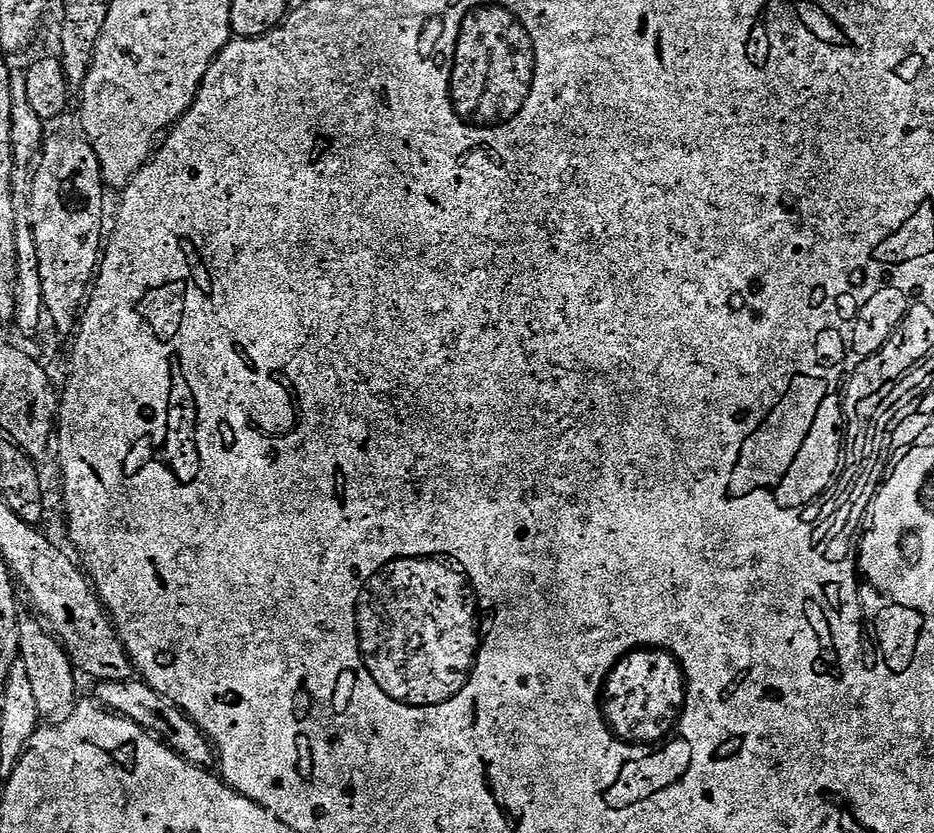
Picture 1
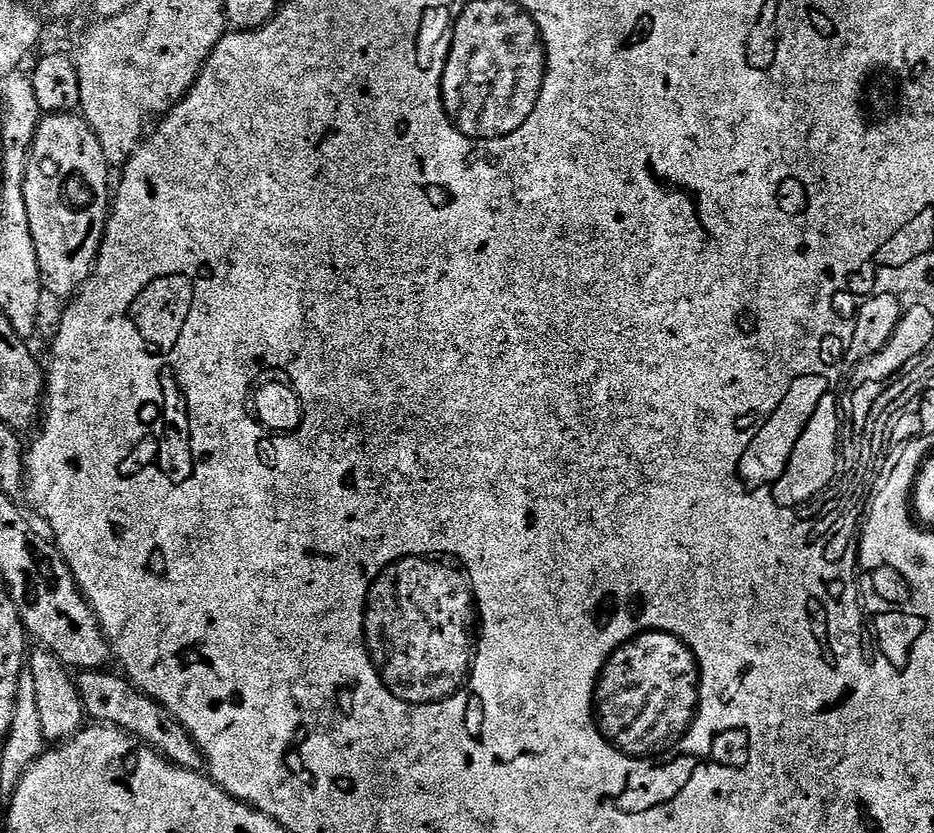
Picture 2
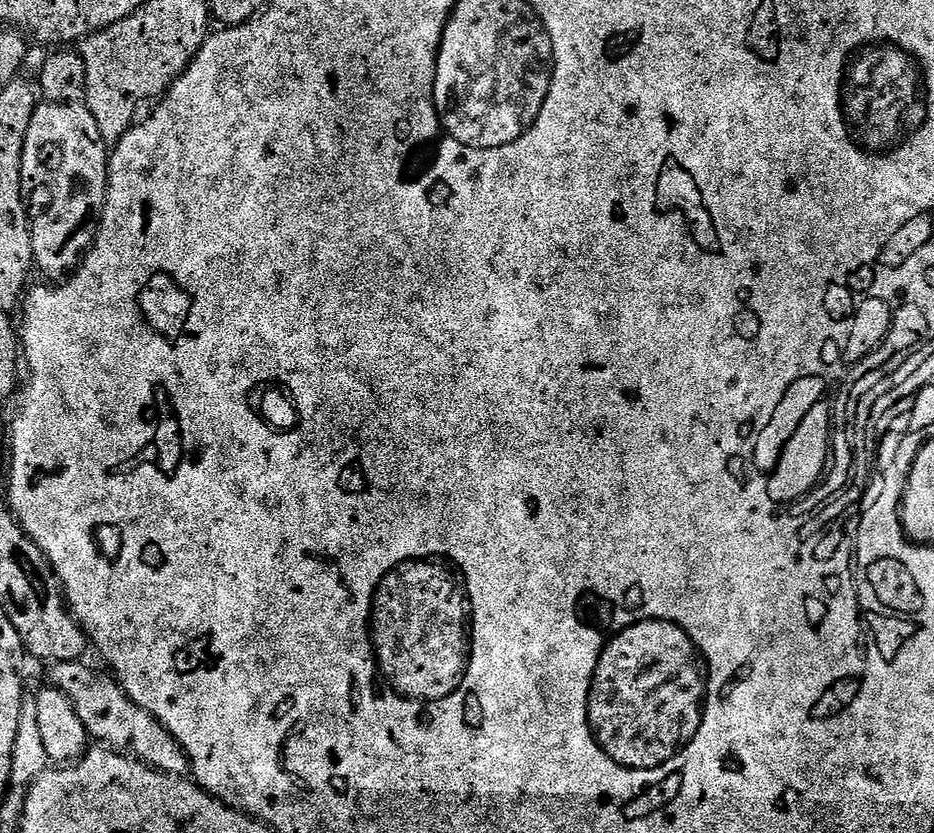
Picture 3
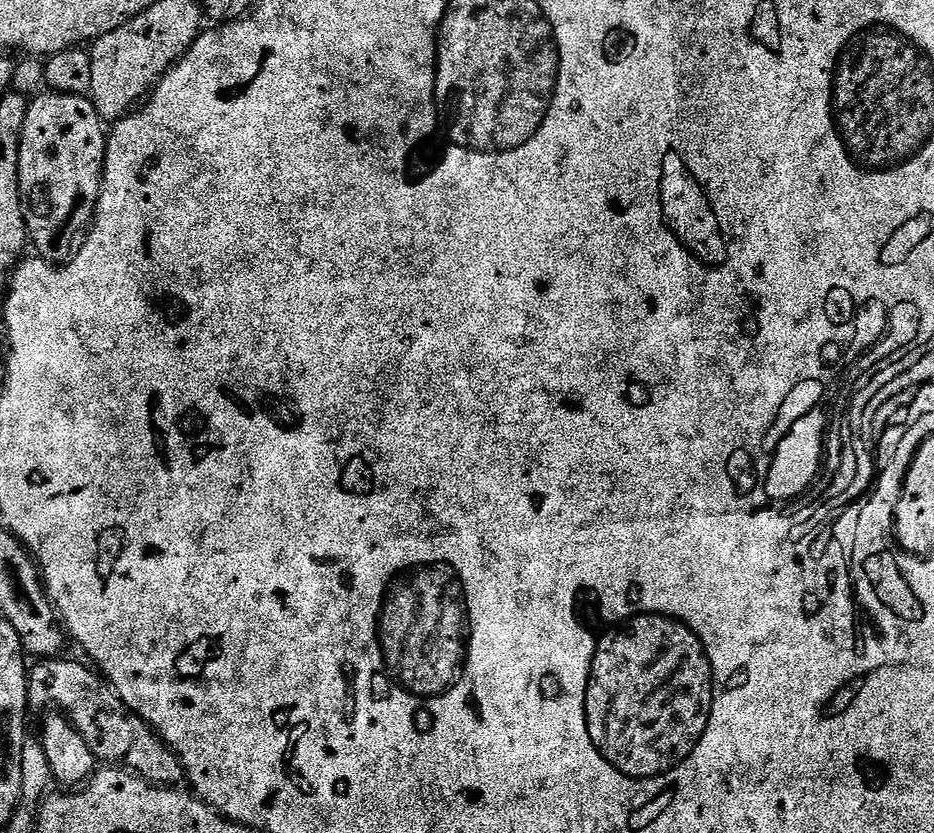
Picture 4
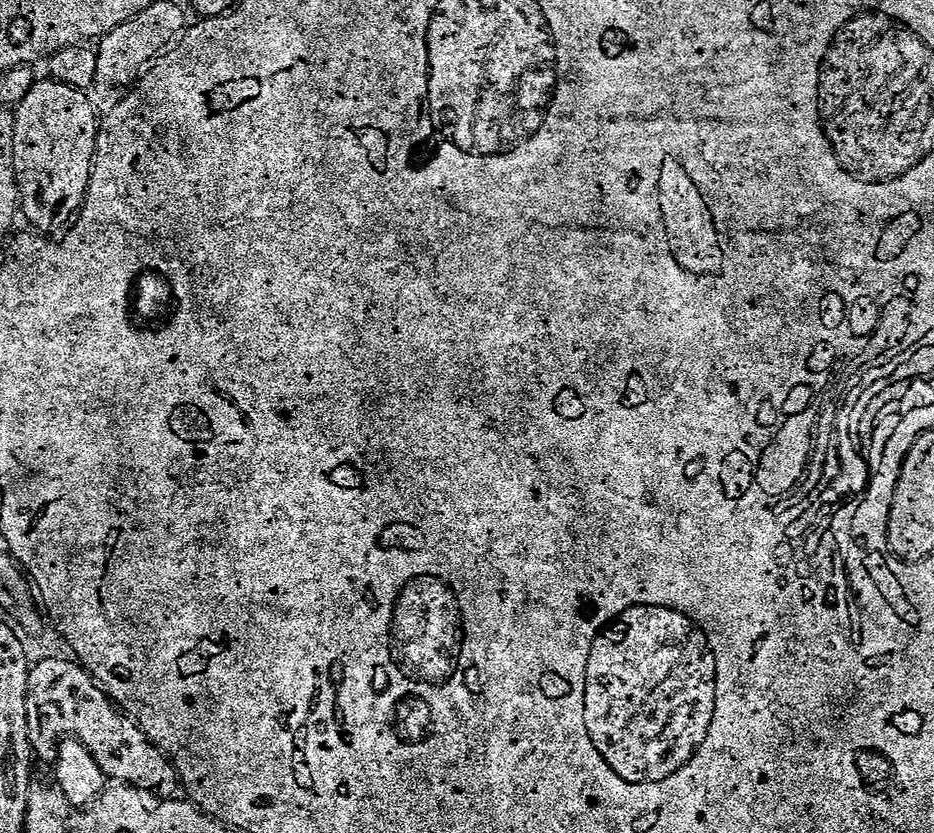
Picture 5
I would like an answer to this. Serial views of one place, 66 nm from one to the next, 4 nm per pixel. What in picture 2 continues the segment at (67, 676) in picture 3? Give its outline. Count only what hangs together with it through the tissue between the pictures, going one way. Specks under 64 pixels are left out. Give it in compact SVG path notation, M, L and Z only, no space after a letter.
M84 670L79 673L76 688L84 703L85 713L93 721L129 732L136 737L137 741L154 749L179 768L185 768L191 772L204 772L206 768L204 755L200 753L200 747L196 745L192 735L160 705L158 700L151 700L145 692L141 692L123 675L115 676L108 671Z

